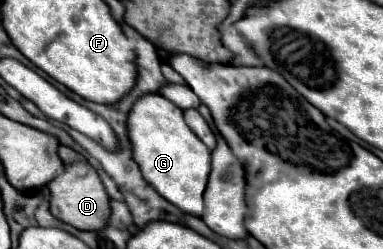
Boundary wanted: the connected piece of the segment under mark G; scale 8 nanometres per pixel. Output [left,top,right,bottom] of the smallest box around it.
[128,94,210,216]

